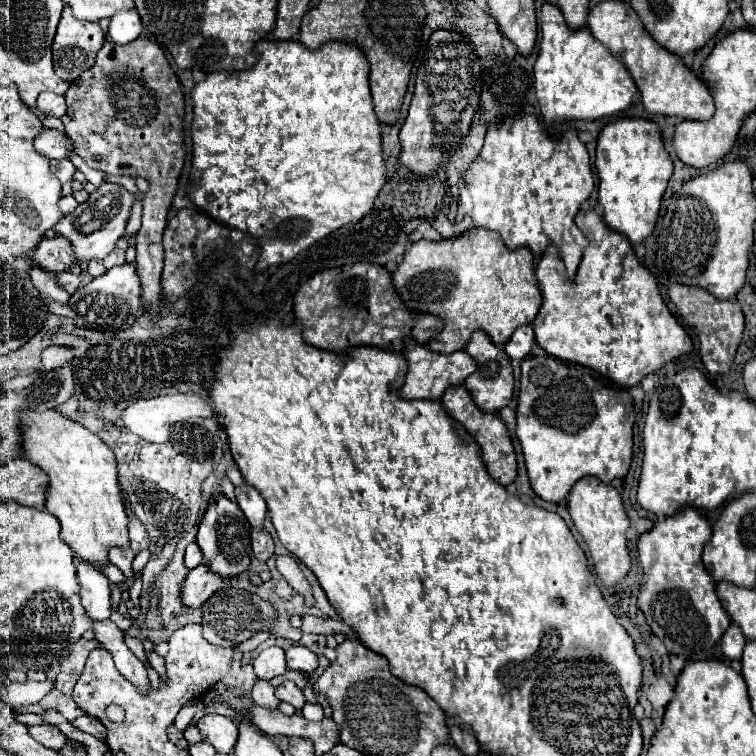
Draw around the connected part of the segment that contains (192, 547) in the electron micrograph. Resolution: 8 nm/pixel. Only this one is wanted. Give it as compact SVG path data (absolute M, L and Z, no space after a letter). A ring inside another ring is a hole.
M190 543L190 545L186 547L184 565L186 565L188 569L194 569L194 567L198 567L200 563L202 563L202 557L200 557L200 549L198 549L198 545L196 545L196 543Z

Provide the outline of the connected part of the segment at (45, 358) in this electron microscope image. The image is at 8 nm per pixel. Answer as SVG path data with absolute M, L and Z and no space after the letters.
M46 347L42 351L42 367L46 371L50 369L56 369L56 367L62 367L64 363L68 363L72 359L72 351L64 349L64 347Z

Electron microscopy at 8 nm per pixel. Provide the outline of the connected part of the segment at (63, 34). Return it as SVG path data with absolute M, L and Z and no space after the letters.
M64 5L62 19L54 37L54 69L64 81L74 81L94 65L98 49L104 45L106 35L98 23L80 21L72 17Z

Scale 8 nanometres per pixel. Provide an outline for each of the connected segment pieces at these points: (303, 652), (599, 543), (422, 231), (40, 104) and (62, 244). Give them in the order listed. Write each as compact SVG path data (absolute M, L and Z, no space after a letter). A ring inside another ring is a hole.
M294 645L294 647L286 649L286 663L288 663L288 669L296 669L306 675L310 675L318 667L316 655L310 649L306 649L304 645Z
M582 477L568 495L568 511L574 527L590 549L596 575L606 587L616 585L630 571L630 555L626 547L626 531L630 527L630 519L622 507L618 491L606 483L600 483L596 477Z
M422 221L420 227L410 235L410 241L420 241L420 239L428 239L428 241L438 241L440 235L436 233L436 229L432 229L432 225L428 221Z
M40 93L36 107L42 113L52 115L52 117L62 117L66 113L66 101L62 95L56 95L56 93Z
M54 237L54 239L44 239L36 247L32 255L32 267L40 267L48 273L60 273L68 271L70 267L76 265L76 259L72 257L72 247L64 237Z

